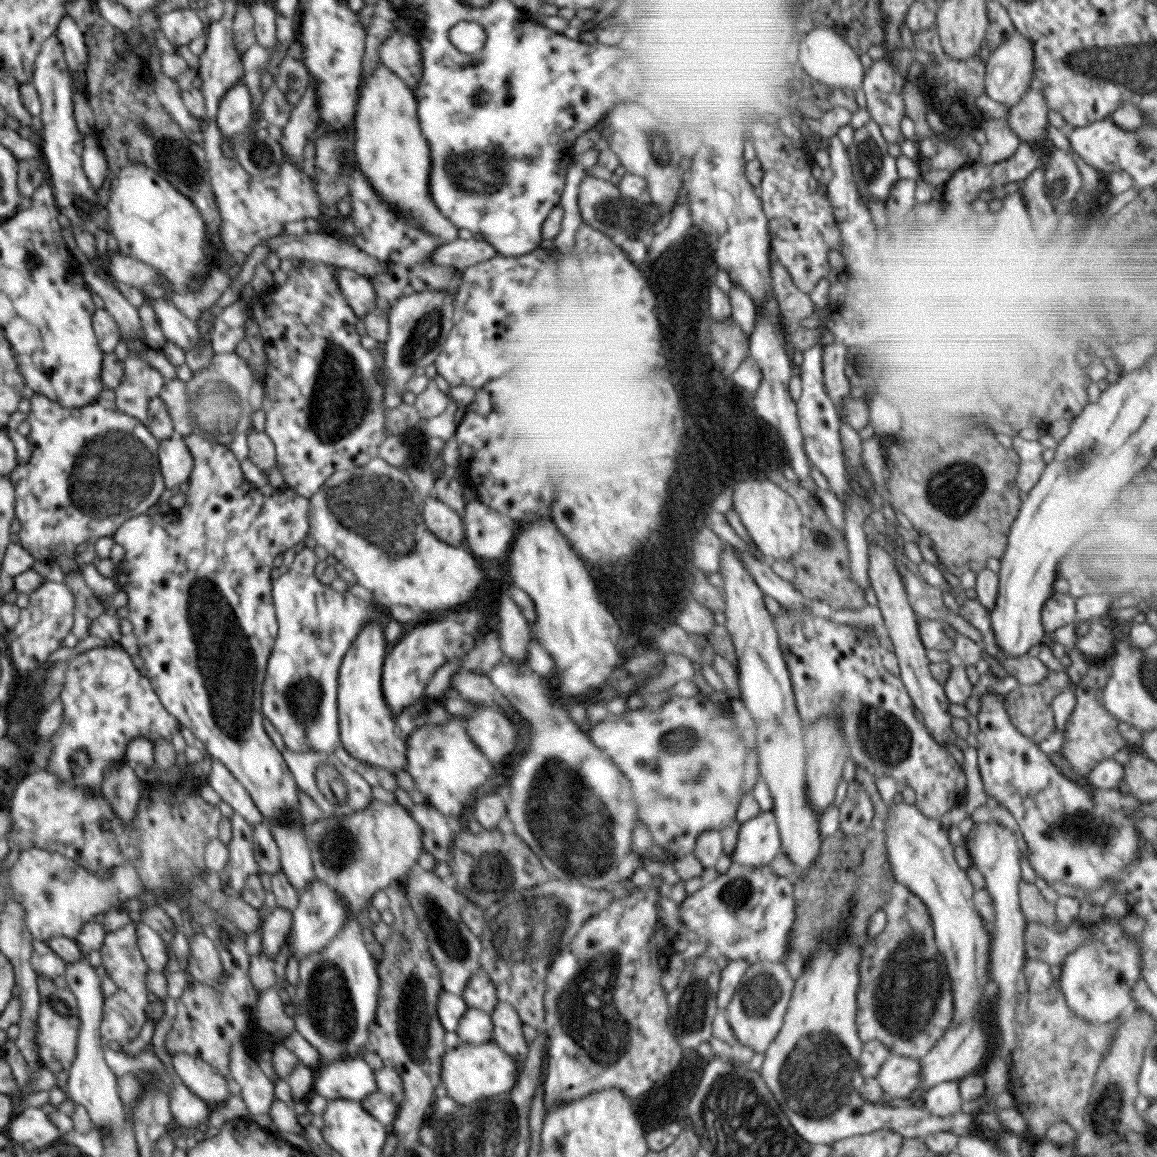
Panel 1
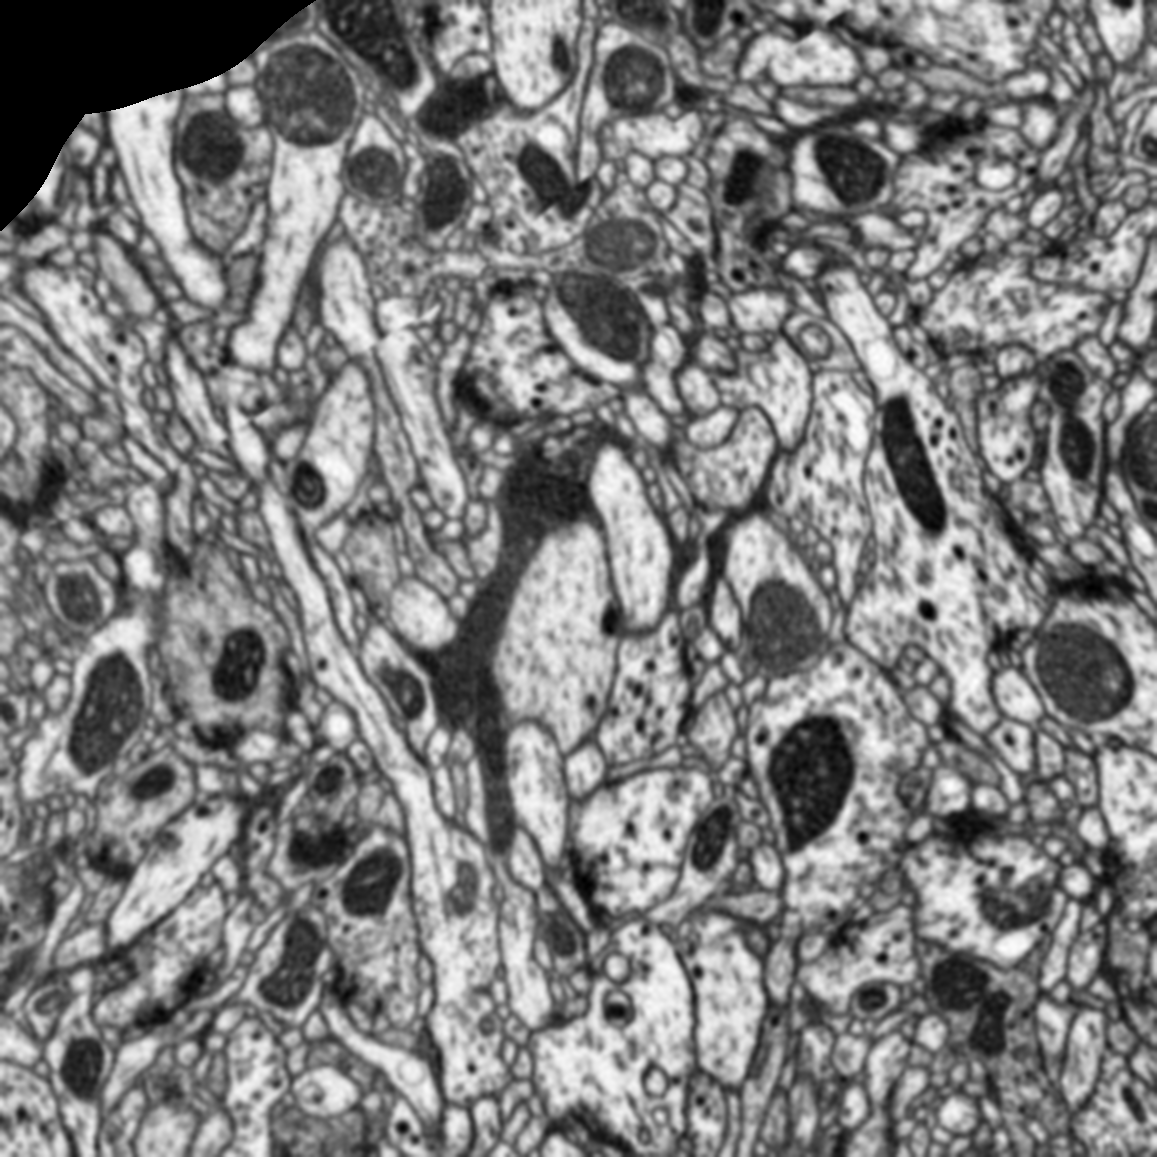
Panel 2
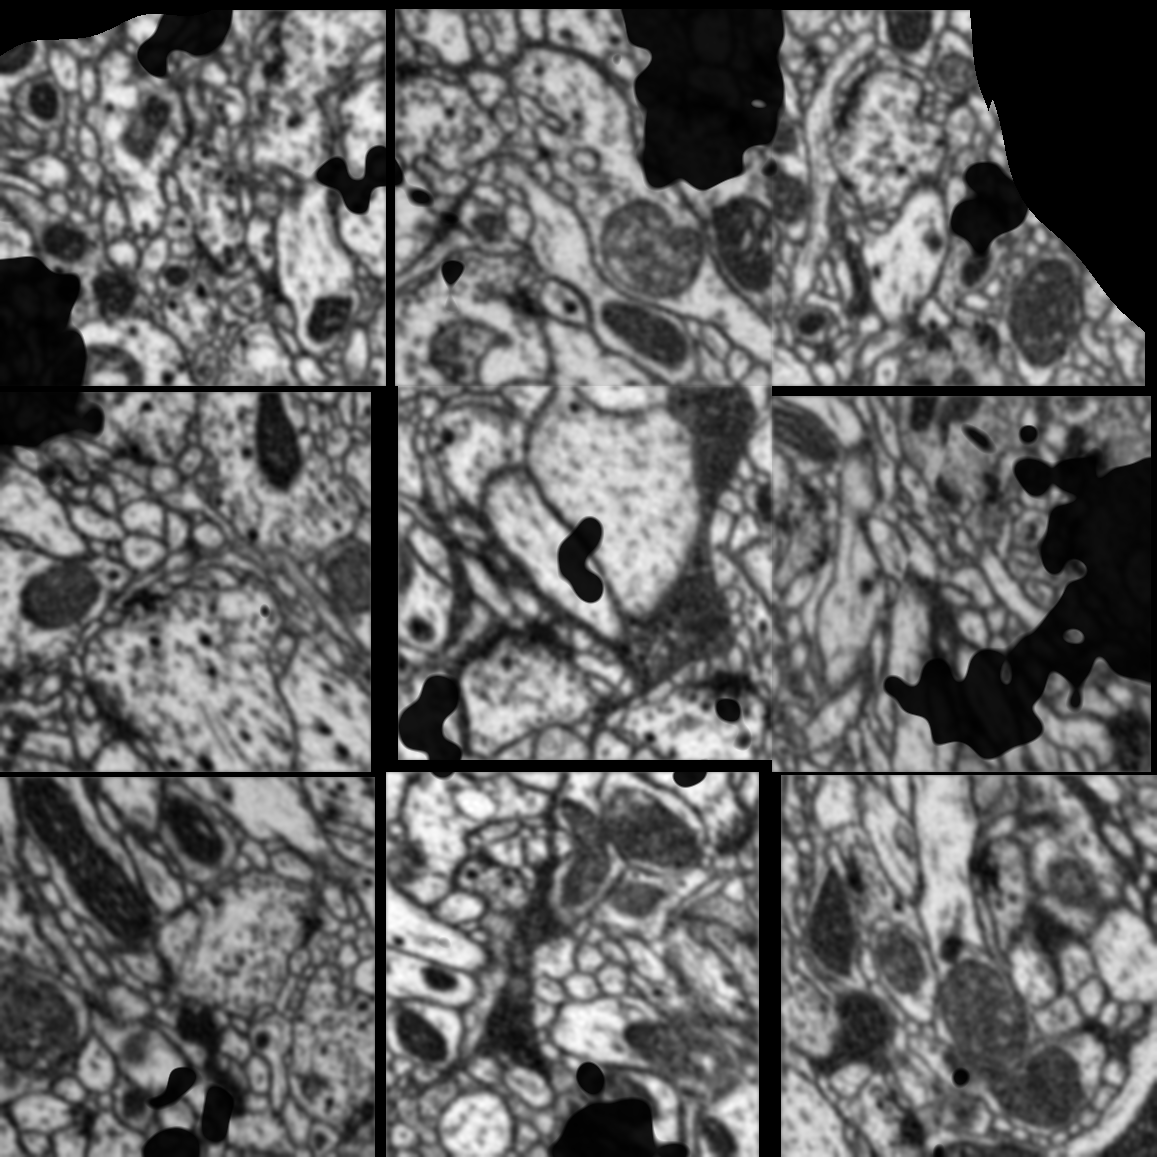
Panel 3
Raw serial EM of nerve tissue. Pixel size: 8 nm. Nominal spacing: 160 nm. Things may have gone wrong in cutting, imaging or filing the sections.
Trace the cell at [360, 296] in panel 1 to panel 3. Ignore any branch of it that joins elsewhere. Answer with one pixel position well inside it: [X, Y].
[310, 372]

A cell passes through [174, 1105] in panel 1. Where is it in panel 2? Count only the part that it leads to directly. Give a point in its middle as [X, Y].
[1024, 85]

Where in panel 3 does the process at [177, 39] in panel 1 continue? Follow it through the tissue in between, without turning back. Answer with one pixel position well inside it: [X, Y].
[53, 174]

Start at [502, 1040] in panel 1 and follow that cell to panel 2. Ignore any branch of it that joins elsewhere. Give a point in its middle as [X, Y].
[639, 171]

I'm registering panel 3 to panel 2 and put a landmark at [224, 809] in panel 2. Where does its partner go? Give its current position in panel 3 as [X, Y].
[893, 279]

